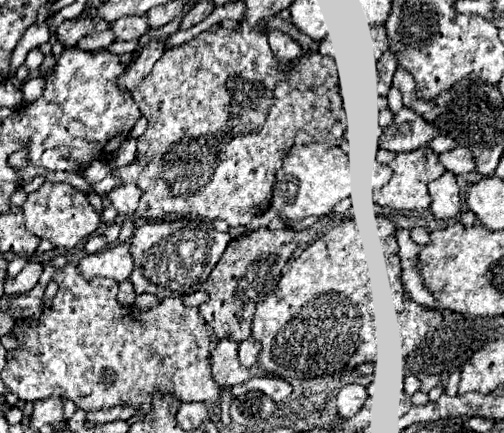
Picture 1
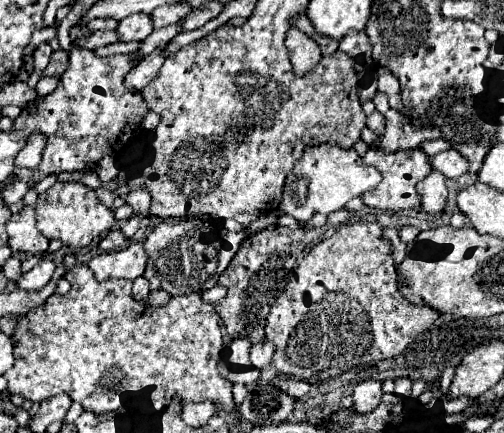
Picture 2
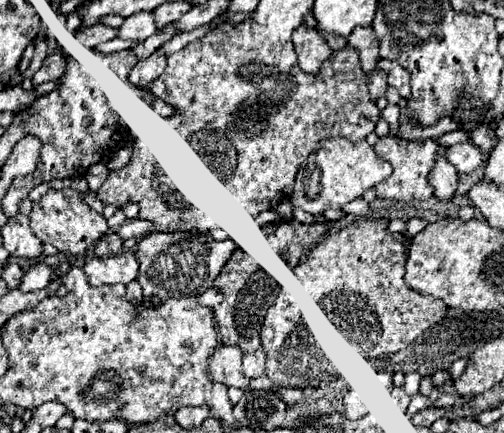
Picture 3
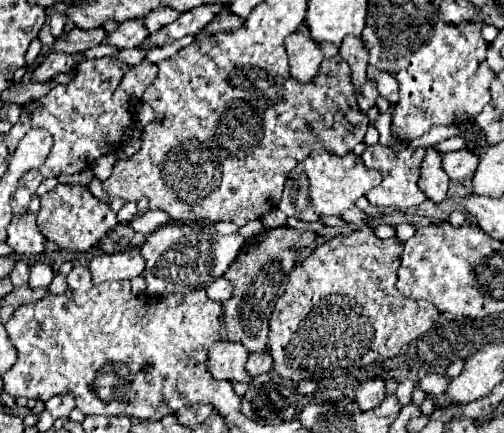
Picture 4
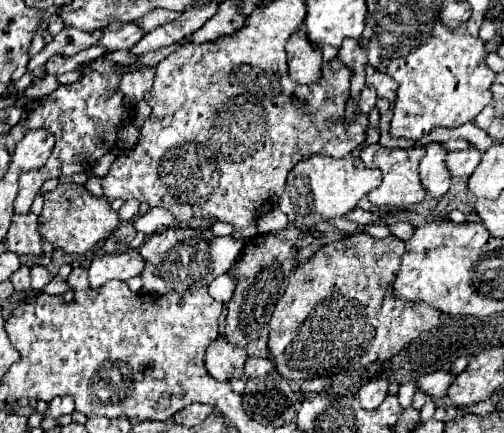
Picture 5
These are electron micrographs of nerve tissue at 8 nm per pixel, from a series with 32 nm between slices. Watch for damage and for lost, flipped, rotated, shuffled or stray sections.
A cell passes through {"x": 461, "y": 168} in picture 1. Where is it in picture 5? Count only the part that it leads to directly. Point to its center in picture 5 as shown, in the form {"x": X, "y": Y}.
{"x": 463, "y": 164}

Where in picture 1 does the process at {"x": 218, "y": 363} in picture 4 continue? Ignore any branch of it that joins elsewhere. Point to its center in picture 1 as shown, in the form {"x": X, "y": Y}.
{"x": 226, "y": 369}

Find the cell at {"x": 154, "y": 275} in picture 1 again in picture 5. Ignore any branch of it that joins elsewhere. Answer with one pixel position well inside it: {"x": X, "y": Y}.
{"x": 180, "y": 259}

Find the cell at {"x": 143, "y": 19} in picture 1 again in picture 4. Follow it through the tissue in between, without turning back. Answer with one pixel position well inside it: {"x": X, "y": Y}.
{"x": 130, "y": 34}

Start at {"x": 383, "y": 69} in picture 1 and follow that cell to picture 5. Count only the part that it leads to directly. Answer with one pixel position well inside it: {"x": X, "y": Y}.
{"x": 367, "y": 99}

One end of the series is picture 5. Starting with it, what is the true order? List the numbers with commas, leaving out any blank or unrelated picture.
5, 4, 3, 2, 1

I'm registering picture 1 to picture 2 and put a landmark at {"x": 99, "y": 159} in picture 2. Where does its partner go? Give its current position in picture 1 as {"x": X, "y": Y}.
{"x": 88, "y": 161}

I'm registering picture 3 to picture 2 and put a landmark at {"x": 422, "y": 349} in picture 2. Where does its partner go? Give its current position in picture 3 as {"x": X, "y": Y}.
{"x": 430, "y": 343}

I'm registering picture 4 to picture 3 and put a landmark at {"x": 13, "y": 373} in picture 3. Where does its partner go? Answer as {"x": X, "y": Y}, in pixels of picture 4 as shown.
{"x": 22, "y": 366}

